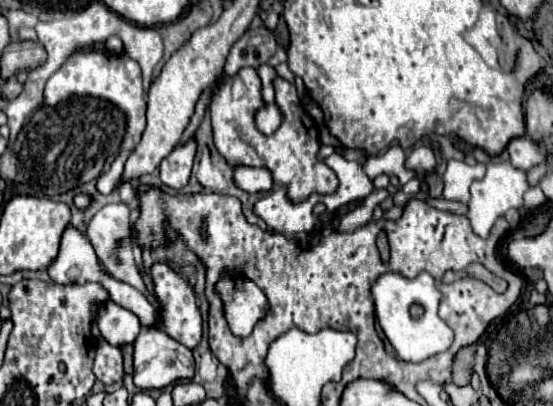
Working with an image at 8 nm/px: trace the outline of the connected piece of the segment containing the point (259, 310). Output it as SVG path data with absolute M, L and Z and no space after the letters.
M224 275L216 289L224 301L226 321L232 333L238 337L248 337L258 319L262 319L268 311L266 295L246 277L232 279Z

